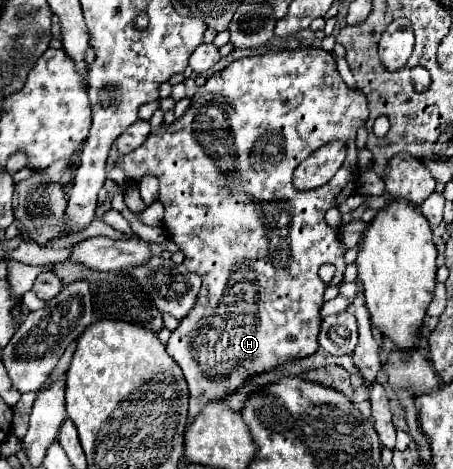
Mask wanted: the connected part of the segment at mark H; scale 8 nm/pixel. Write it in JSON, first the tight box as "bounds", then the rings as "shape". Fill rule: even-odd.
{"bounds":[114,48,366,418],"shape":[[[320,48],[280,50],[244,56],[212,74],[198,86],[188,110],[180,118],[170,126],[152,130],[136,150],[118,154],[114,168],[124,170],[130,184],[138,184],[146,174],[154,174],[160,180],[160,202],[166,210],[162,226],[168,238],[184,252],[182,264],[202,276],[202,290],[194,308],[180,320],[180,326],[166,344],[168,354],[178,362],[188,382],[188,418],[194,418],[206,402],[220,400],[228,392],[234,392],[248,376],[318,350],[322,294],[328,286],[342,282],[346,268],[346,248],[338,230],[326,224],[324,214],[328,208],[340,206],[346,186],[356,188],[356,132],[366,120],[366,96],[344,84],[330,52]],[[334,140],[346,144],[346,162],[324,186],[298,192],[292,186],[294,168],[314,150]],[[324,262],[336,266],[330,284],[322,282],[318,276],[318,268]]]}

